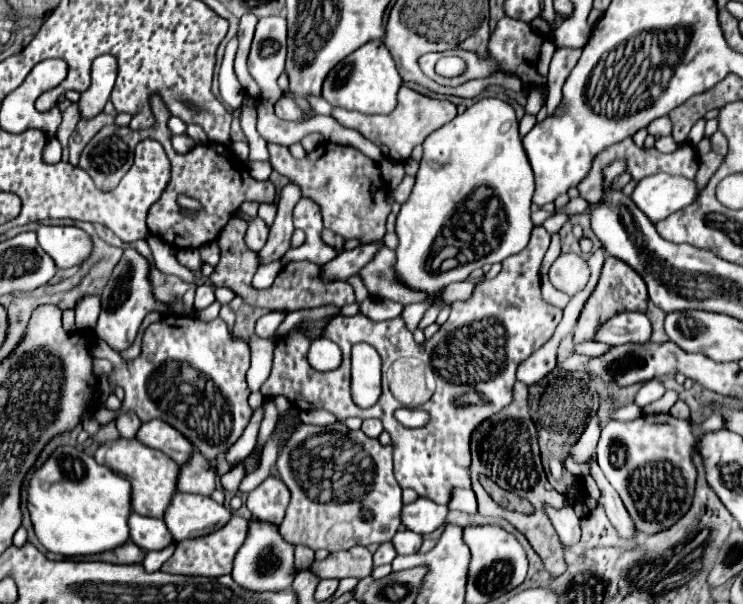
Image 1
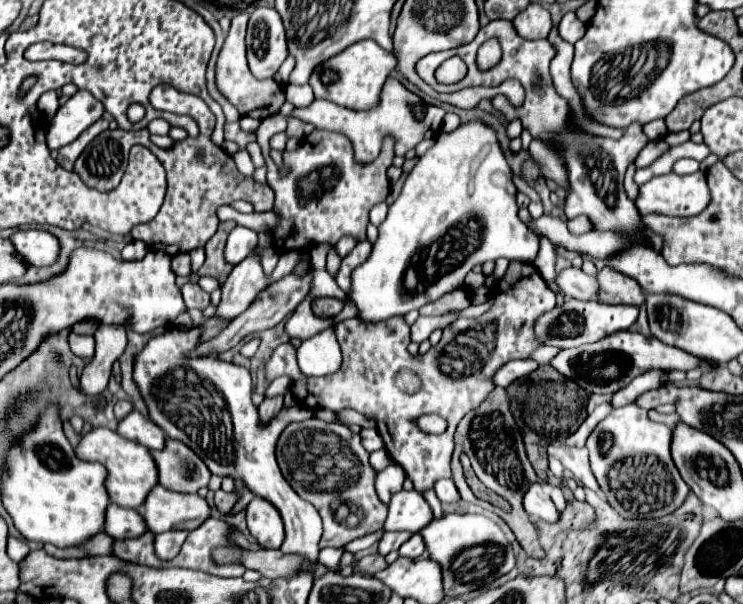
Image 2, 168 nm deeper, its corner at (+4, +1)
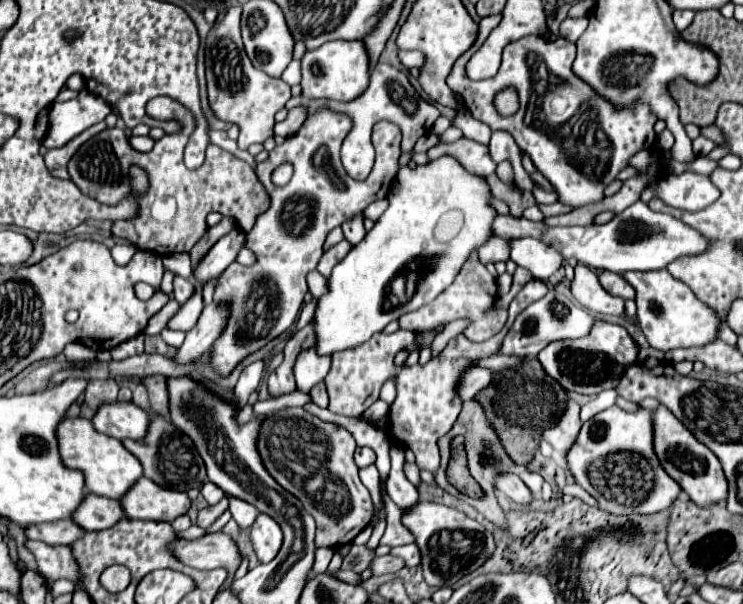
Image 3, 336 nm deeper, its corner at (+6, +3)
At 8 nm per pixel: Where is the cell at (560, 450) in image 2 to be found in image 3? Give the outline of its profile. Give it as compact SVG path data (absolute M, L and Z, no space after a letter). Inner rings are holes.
M570 399L560 423L554 425L552 429L544 431L544 441L548 441L554 447L554 451L562 457L568 455L570 447L576 443L578 433L582 429L582 421L580 421L578 413L580 413L580 405Z

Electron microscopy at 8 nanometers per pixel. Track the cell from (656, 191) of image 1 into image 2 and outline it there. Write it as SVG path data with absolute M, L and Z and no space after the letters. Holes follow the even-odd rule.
M696 171L692 175L676 175L668 173L662 177L654 177L640 187L640 195L636 199L636 209L640 215L648 213L662 213L662 215L678 215L678 217L692 217L704 211L710 203L710 189L706 185L706 173Z

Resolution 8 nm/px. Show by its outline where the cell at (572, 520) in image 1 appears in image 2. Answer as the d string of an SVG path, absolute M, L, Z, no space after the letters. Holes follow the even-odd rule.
M532 483L532 487L528 487L522 503L524 503L524 511L528 511L532 519L542 519L548 523L554 523L558 519L558 509L554 507L550 495L544 491L540 483Z

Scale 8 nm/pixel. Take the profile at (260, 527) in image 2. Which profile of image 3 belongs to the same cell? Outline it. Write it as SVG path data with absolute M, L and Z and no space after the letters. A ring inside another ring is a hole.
M260 513L250 527L250 539L260 563L268 563L276 557L282 545L282 529L270 515Z

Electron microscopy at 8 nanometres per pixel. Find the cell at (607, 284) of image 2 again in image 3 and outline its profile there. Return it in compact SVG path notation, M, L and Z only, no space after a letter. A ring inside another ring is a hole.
M602 271L600 275L600 285L610 293L610 295L616 295L616 297L622 297L622 299L634 299L636 297L636 291L628 285L628 281L618 275L618 273L610 273L610 271Z

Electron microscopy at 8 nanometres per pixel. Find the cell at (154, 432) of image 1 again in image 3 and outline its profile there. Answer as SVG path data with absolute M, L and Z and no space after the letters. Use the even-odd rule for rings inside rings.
M104 403L92 419L94 427L114 439L142 441L148 435L150 415L134 403Z

